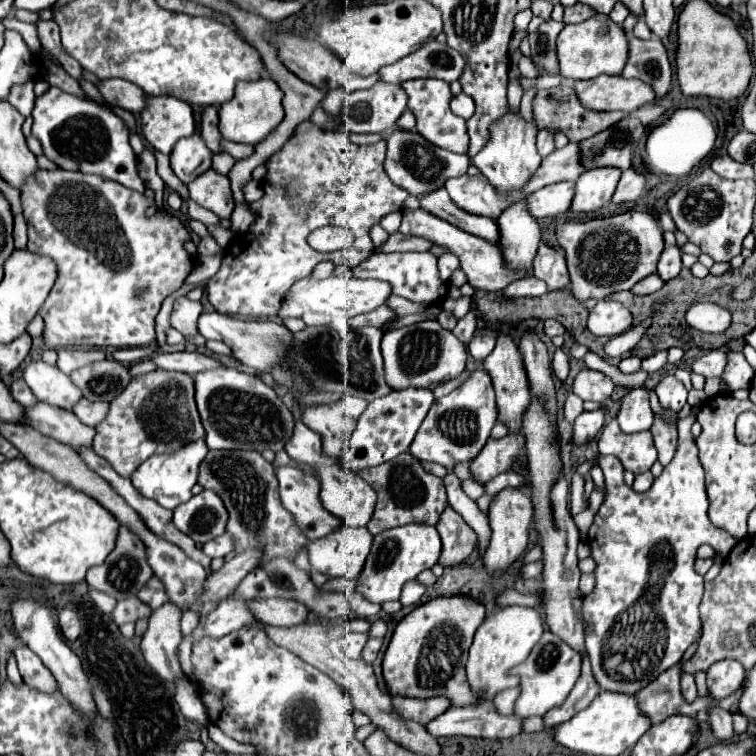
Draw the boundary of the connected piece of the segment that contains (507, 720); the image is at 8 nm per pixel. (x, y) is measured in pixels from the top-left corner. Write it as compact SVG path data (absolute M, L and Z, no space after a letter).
M480 702L476 706L448 708L442 716L434 718L426 728L434 738L440 736L472 736L502 740L520 734L522 718L496 714L492 702Z

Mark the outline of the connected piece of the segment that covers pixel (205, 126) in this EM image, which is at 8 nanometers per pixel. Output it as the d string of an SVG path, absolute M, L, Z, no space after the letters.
M208 106L202 114L202 130L200 130L202 138L206 140L208 148L214 152L214 154L222 154L226 152L222 148L222 136L220 136L220 130L218 130L218 110L214 106Z

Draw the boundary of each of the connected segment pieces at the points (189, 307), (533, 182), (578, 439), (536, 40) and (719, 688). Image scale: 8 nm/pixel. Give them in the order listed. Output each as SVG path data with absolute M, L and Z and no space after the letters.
M186 296L176 298L172 308L172 326L186 338L194 338L198 334L198 316L202 312L200 302L192 302Z
M566 144L560 150L554 150L548 158L542 160L536 174L530 178L528 186L524 188L524 194L540 190L544 186L576 180L584 172L584 166L580 166L580 146L578 144Z
M600 410L582 412L572 424L572 442L584 444L584 442L592 440L602 426L604 426L604 414Z
M542 22L538 32L530 34L530 58L532 62L536 62L538 66L542 66L550 76L558 76L560 74L560 66L558 66L558 56L556 56L556 38L558 32L564 28L562 22Z
M722 660L710 666L708 670L708 692L716 700L722 700L742 688L746 670L738 660Z

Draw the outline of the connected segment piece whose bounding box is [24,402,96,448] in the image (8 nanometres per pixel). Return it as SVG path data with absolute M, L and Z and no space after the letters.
M36 402L34 406L24 408L24 420L28 426L36 428L44 436L50 436L72 448L90 448L96 434L94 428L82 424L72 412L64 408L54 408L48 402Z

